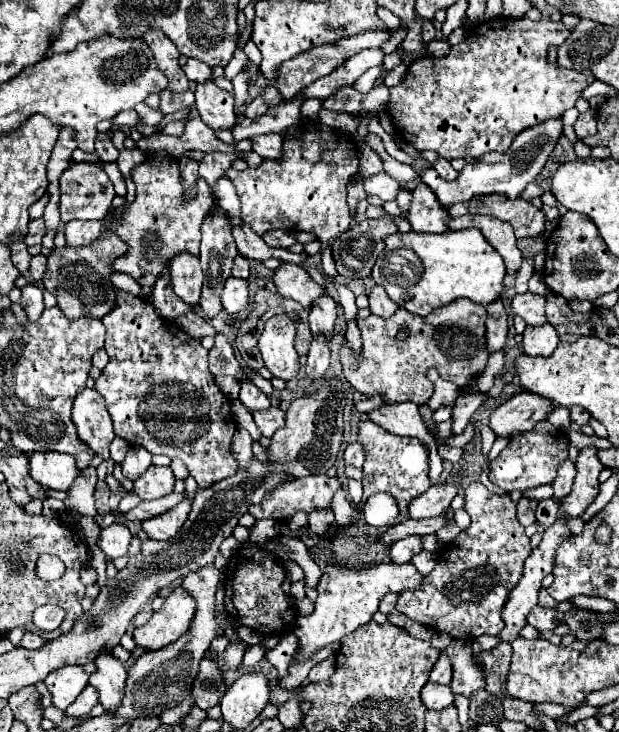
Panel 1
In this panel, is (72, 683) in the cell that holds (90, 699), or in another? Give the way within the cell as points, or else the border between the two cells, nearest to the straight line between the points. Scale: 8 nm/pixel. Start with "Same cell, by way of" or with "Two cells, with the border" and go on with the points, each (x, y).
Two cells, with the border (64, 711), (70, 704), (74, 703), (74, 700), (89, 683)

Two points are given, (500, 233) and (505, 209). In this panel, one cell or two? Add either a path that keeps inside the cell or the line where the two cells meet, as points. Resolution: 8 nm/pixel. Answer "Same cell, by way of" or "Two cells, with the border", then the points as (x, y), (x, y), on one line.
Two cells, with the border (453, 217), (457, 218), (476, 214), (493, 216), (498, 218), (498, 220), (510, 223), (518, 239)

